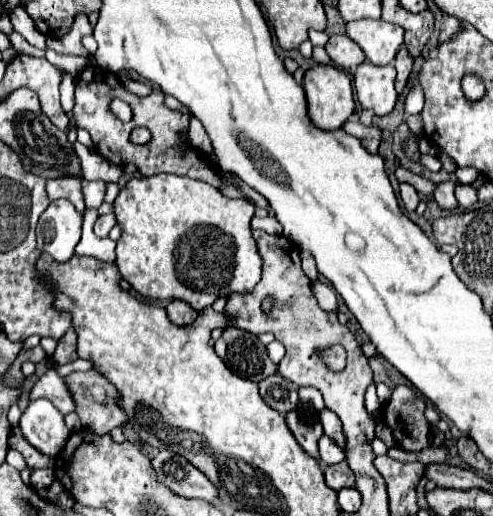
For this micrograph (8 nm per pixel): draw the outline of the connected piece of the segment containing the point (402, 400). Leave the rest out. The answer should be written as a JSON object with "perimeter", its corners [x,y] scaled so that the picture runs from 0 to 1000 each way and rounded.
{"perimeter":[[[801,748],[789,783],[777,791],[781,818],[793,826],[817,872],[858,872],[870,860],[874,826],[858,806],[862,775],[826,748]]]}

